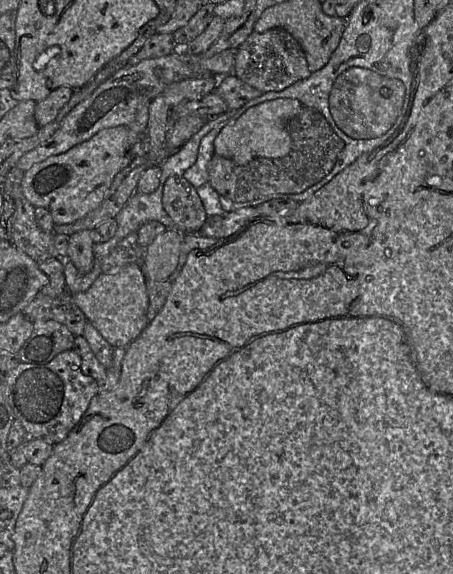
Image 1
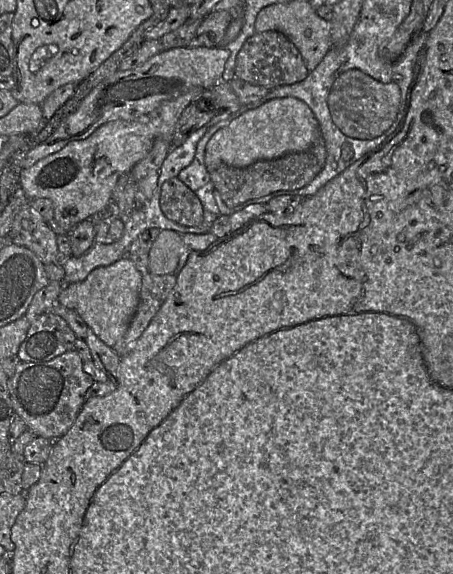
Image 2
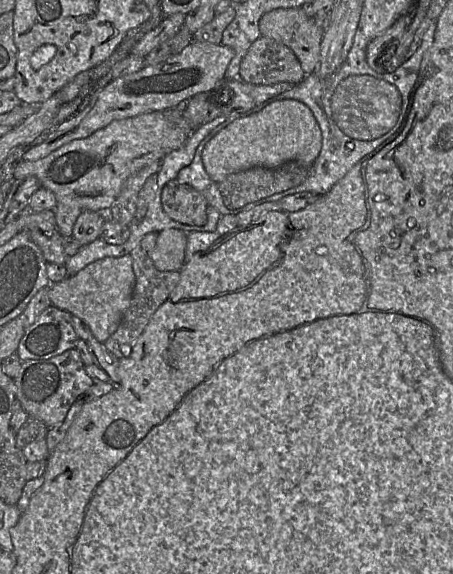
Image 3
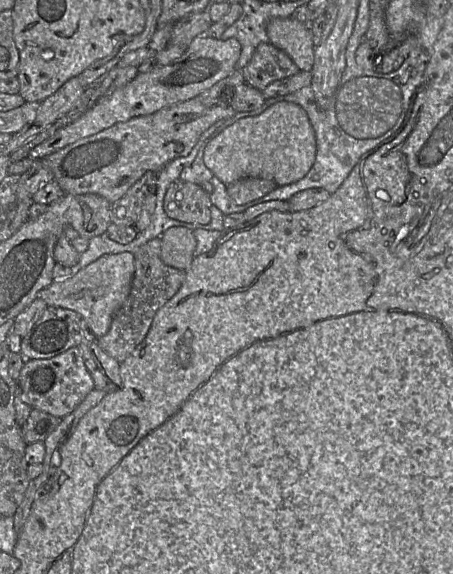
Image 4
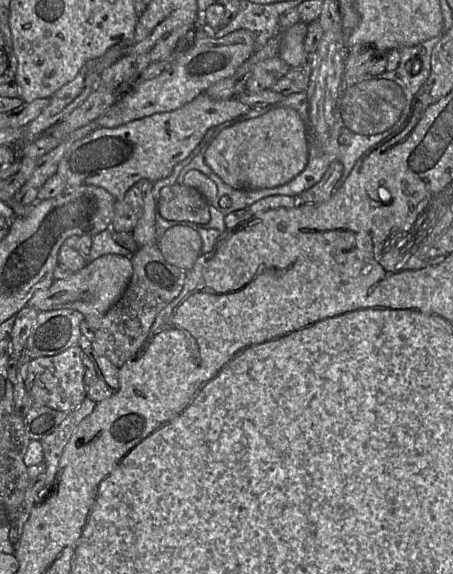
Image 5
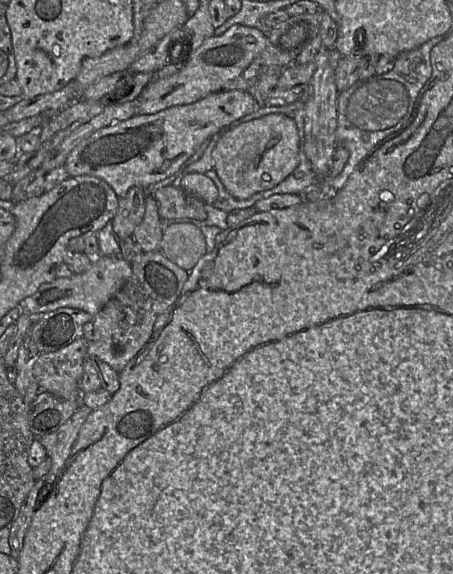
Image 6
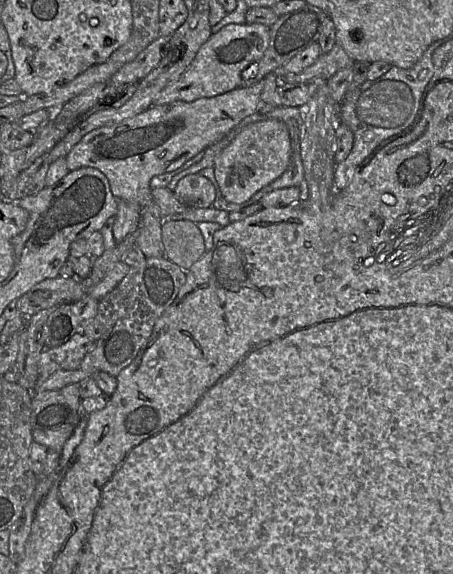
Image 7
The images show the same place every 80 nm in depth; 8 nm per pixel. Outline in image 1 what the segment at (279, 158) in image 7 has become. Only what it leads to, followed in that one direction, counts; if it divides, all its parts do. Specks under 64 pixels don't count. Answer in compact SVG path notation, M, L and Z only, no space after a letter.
M280 98L249 108L232 124L223 127L219 132L214 140L214 154L231 159L238 165L245 165L258 157L286 156L292 146L287 123L300 112L302 107L303 105L297 99Z

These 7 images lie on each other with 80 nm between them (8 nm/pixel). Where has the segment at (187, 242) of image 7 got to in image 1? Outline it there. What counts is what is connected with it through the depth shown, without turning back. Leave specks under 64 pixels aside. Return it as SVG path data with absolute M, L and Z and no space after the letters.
M167 229L156 236L147 247L143 259L142 271L145 279L154 281L169 279L178 265L184 234L188 233Z

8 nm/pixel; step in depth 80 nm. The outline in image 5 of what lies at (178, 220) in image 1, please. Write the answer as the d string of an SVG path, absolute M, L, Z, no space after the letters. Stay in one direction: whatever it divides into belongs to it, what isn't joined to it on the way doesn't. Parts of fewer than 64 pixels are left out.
M182 183L163 187L157 201L158 211L164 219L199 225L210 220L209 204L197 189Z

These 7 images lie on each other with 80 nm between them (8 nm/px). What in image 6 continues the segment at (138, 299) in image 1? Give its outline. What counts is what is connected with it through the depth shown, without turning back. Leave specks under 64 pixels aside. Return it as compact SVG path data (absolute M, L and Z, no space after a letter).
M121 256L96 257L90 268L83 273L71 277L56 278L54 281L42 284L31 296L21 300L21 313L32 317L40 316L63 307L83 310L93 317L121 289L130 278L132 265Z

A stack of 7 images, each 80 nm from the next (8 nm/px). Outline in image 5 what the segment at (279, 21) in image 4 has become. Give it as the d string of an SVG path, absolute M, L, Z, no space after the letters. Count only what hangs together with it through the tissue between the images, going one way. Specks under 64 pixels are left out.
M300 21L281 30L279 57L290 67L297 67L309 61L309 54L304 48L308 24Z

